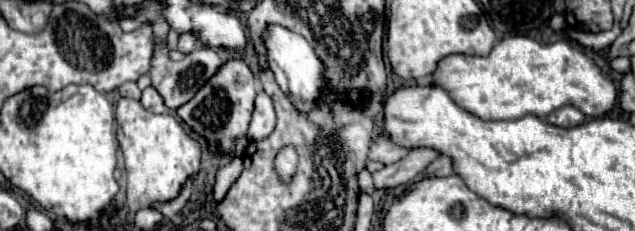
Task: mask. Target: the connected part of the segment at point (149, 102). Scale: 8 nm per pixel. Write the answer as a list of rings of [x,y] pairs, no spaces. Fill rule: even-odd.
[[[147,87],[143,89],[143,97],[141,97],[141,105],[153,113],[169,113],[169,109],[163,103],[163,97],[157,93],[155,87]]]

